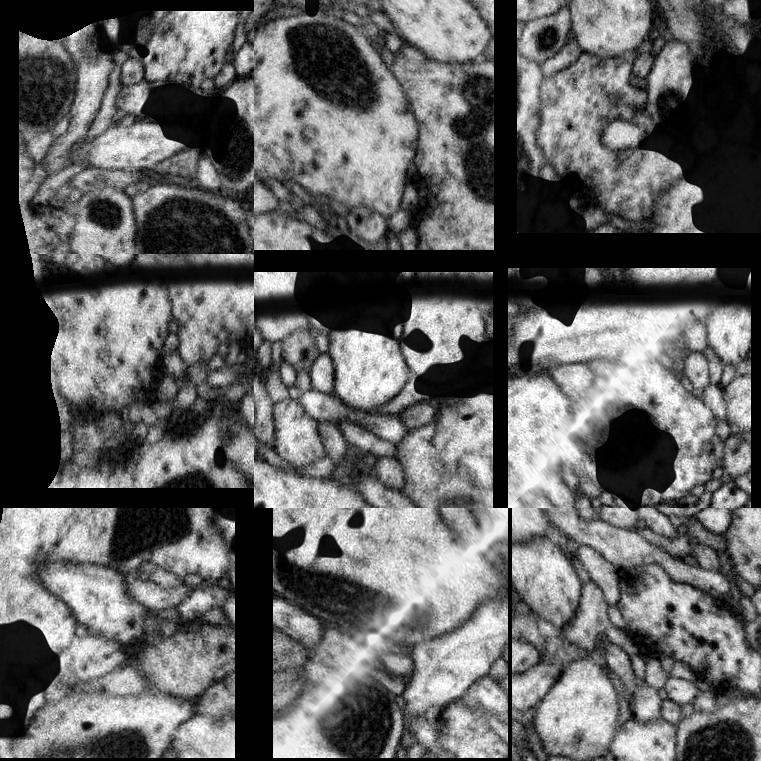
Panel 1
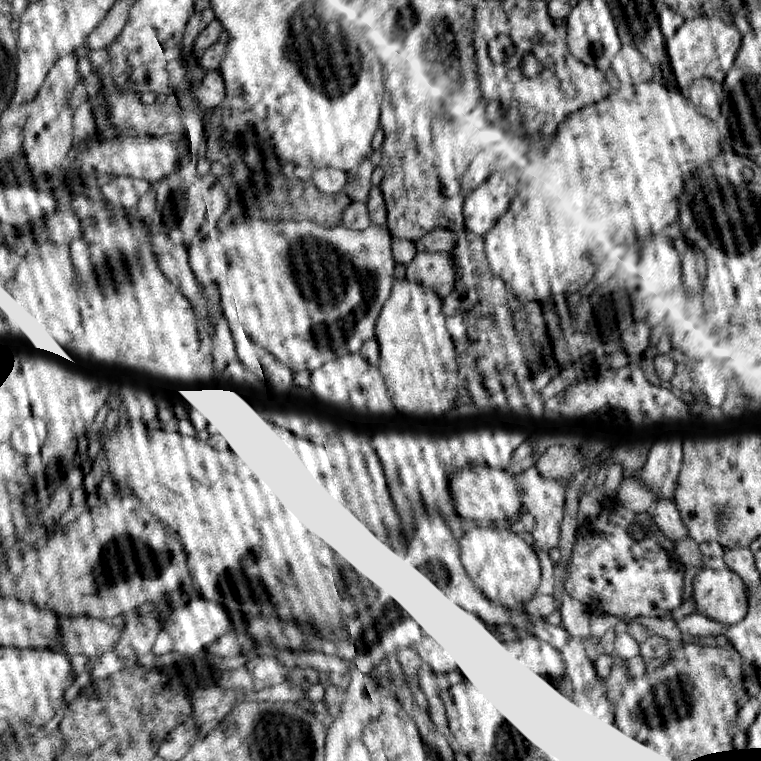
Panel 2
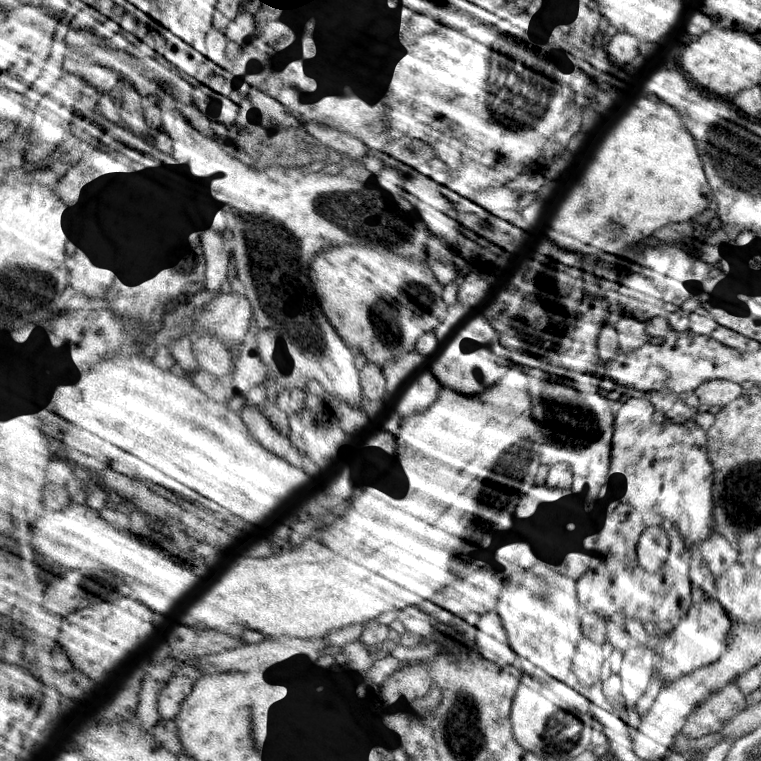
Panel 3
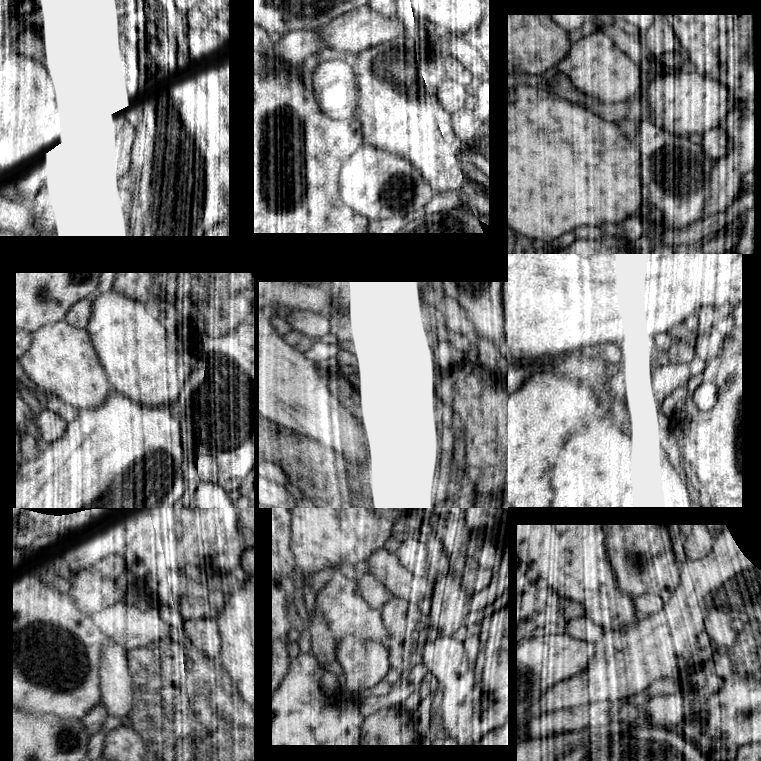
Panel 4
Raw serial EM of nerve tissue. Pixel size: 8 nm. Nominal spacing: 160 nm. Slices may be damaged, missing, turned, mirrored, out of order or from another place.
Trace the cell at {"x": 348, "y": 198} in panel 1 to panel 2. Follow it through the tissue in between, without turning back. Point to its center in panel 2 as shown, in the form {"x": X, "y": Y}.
{"x": 298, "y": 79}

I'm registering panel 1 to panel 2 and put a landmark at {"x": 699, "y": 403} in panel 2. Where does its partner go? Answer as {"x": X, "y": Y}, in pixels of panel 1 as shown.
{"x": 740, "y": 411}

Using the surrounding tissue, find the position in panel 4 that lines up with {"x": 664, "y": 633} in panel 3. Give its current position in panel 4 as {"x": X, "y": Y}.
{"x": 528, "y": 646}

